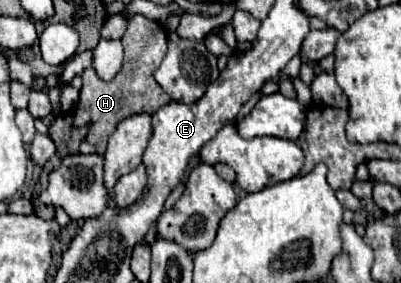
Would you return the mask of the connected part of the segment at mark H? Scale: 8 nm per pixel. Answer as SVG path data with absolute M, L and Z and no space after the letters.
M132 16L130 26L122 38L126 56L124 56L124 66L120 74L112 82L102 82L92 68L86 68L82 72L82 88L80 88L80 100L74 110L74 124L84 126L86 122L92 122L86 140L96 148L96 154L104 154L108 138L116 130L118 122L124 118L138 114L138 112L148 112L154 114L158 108L166 106L170 102L170 96L158 86L154 80L154 70L160 66L162 58L166 56L166 30L162 24L146 18L146 16Z

